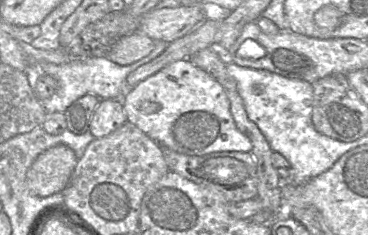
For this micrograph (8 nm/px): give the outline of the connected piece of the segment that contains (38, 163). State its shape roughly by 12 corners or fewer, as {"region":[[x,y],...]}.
{"region":[[64,144],[38,155],[26,174],[37,197],[62,193],[77,164]]}

